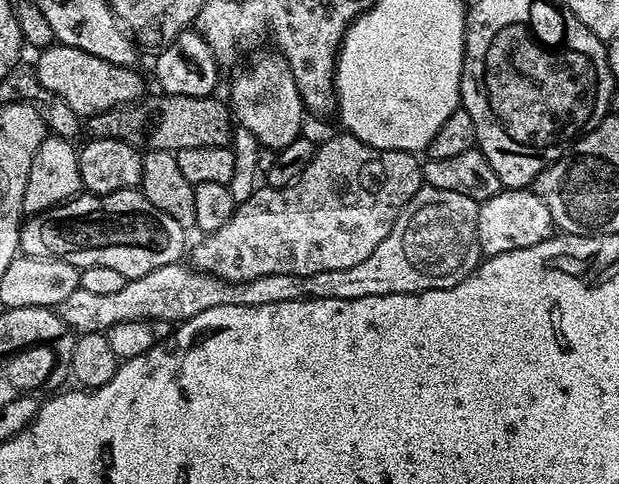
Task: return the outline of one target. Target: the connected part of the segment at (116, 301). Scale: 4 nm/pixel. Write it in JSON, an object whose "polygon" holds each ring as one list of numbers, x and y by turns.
{"polygon":[[421,187,398,215,390,235,374,247,374,255,342,271,318,271,314,275,262,275,249,281,224,281,188,263,158,267,150,275,125,280,117,293,97,295,79,288,58,306,60,317,77,334,107,333,114,323,150,319,179,323,189,321,210,307,265,305,314,299,362,299,370,295,421,293,431,289,452,289,469,277,482,260,478,243,480,206,458,191]]}

